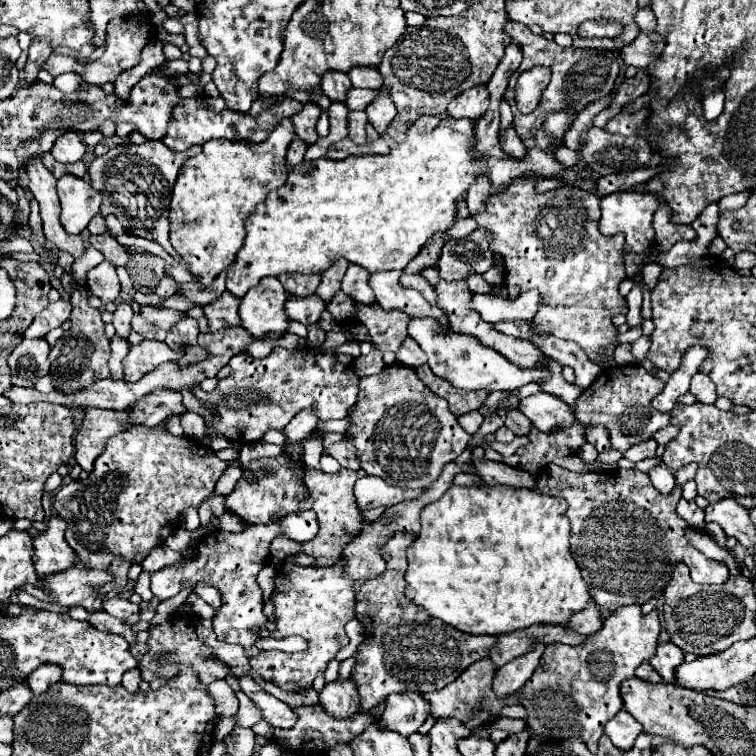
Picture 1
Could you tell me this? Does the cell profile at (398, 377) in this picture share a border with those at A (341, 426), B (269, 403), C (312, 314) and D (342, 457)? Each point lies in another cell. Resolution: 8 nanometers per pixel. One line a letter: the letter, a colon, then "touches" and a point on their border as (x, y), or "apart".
A: touches (349, 425)
B: touches (358, 391)
C: apart
D: touches (355, 450)

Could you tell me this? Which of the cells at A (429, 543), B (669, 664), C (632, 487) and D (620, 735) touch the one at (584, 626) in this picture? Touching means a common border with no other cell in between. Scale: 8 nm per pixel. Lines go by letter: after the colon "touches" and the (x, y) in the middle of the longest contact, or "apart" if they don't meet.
A: touches (577, 611)
B: apart
C: touches (596, 604)
D: apart

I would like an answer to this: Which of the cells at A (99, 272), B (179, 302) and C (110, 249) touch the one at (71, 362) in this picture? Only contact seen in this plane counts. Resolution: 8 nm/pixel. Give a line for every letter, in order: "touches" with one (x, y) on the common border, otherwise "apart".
A: touches (88, 272)
B: apart
C: touches (99, 250)

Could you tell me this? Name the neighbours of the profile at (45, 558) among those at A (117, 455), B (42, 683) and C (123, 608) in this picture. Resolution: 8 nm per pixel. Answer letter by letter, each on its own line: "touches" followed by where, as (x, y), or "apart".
A: touches (66, 540)
B: apart
C: apart

